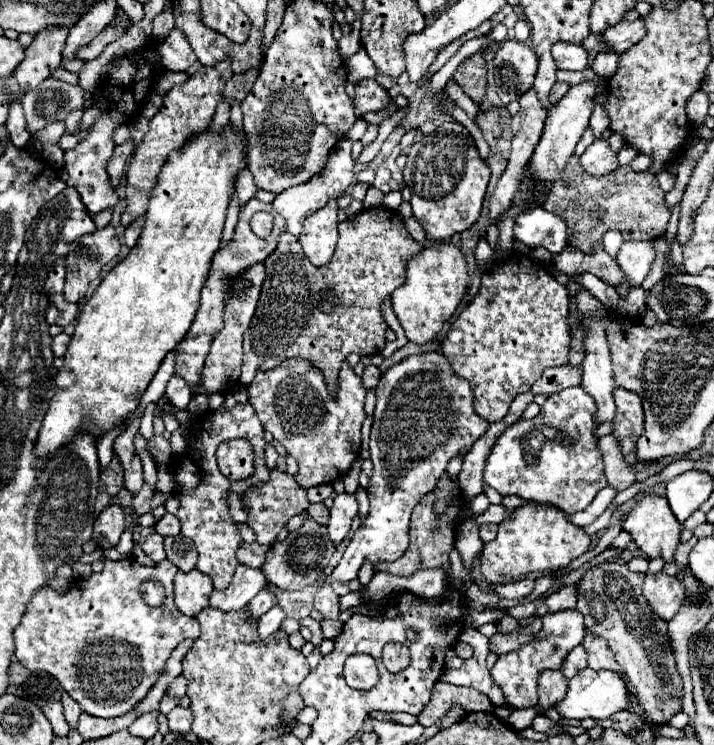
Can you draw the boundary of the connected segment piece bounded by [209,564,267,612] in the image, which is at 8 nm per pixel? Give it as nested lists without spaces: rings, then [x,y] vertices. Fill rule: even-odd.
[[[239,564],[231,584],[221,592],[215,590],[209,598],[209,604],[223,612],[241,610],[243,606],[249,604],[249,600],[259,590],[265,588],[265,584],[267,584],[267,580],[265,580],[265,574],[261,572],[261,568],[249,568],[245,564]]]

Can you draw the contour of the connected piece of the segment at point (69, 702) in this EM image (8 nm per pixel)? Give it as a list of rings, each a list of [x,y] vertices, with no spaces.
[[[65,694],[65,696],[61,698],[61,704],[63,704],[63,714],[65,714],[65,718],[67,718],[69,726],[71,726],[71,728],[77,728],[79,714],[83,712],[83,710],[81,710],[81,706],[77,706],[77,702],[73,702],[73,698],[71,698],[69,694]]]

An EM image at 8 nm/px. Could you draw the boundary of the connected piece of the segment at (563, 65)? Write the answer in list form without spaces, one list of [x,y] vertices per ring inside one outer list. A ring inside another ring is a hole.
[[[553,44],[553,58],[559,70],[585,70],[589,54],[583,46],[577,44]]]

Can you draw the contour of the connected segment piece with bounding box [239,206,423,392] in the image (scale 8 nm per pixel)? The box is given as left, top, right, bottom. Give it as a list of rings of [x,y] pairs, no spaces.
[[[387,206],[365,208],[361,210],[361,214],[339,222],[337,252],[333,260],[323,268],[315,268],[305,258],[301,244],[295,236],[281,234],[277,250],[265,262],[267,278],[263,282],[255,316],[243,336],[243,364],[239,382],[243,386],[249,386],[257,372],[271,370],[289,358],[303,358],[313,362],[323,372],[329,390],[335,392],[339,366],[351,352],[357,352],[359,356],[373,356],[383,350],[387,342],[387,324],[381,316],[381,302],[385,296],[389,296],[395,288],[399,288],[405,282],[407,260],[421,252],[421,248],[423,246],[417,244],[405,230],[399,212],[389,210]]]

